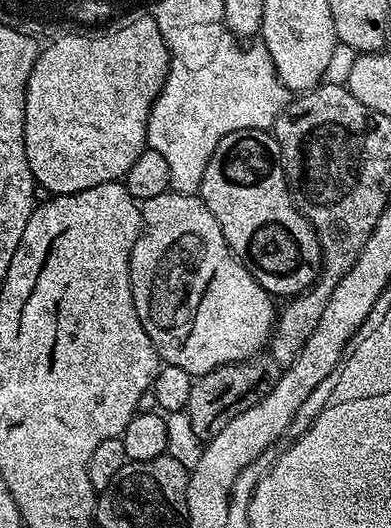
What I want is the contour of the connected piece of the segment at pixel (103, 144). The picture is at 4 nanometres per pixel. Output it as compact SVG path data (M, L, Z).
M154 16L139 17L128 20L127 26L121 33L115 36L105 37L103 40L83 40L83 38L72 38L61 41L55 49L45 47L41 50L39 58L35 61L33 71L29 75L29 83L25 91L25 155L29 159L29 171L35 176L36 185L44 185L48 194L58 195L60 193L76 193L85 191L89 187L97 187L101 183L109 183L123 179L129 169L133 167L139 156L147 145L147 120L155 101L159 98L159 92L167 78L167 70L171 68L173 58L167 52L165 39L161 39L161 31L157 27Z

